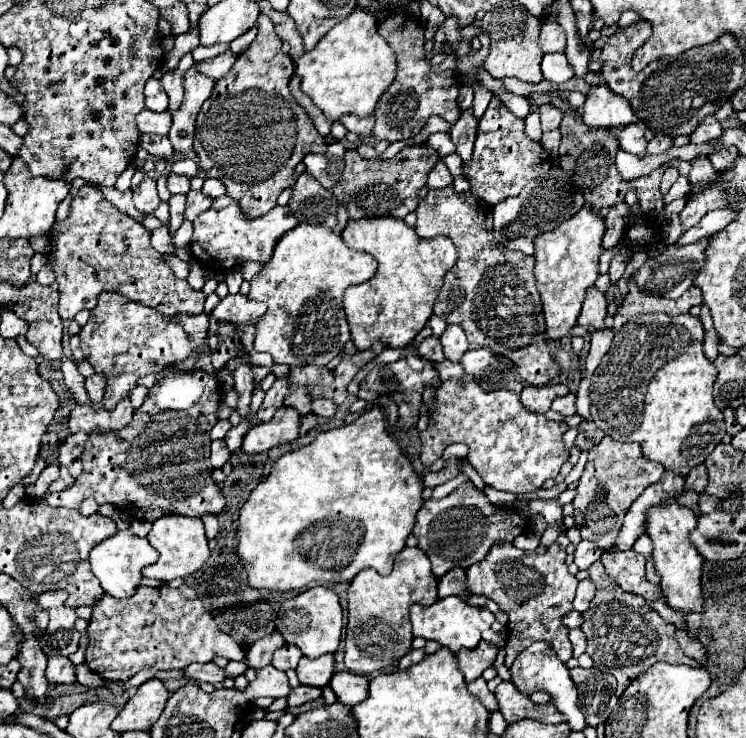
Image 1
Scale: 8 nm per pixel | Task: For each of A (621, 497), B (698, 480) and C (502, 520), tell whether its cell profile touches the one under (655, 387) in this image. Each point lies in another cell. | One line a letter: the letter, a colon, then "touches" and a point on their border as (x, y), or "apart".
A: touches (640, 447)
B: touches (692, 468)
C: apart

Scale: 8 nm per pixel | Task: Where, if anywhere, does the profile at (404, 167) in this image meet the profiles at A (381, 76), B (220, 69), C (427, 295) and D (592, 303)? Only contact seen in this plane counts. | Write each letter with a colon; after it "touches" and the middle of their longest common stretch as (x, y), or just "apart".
A: apart
B: apart
C: touches (377, 216)
D: apart

